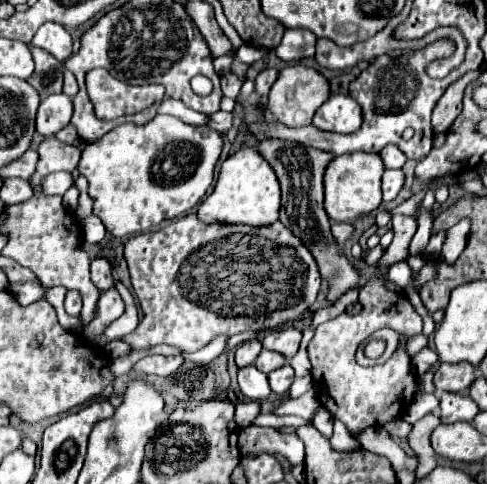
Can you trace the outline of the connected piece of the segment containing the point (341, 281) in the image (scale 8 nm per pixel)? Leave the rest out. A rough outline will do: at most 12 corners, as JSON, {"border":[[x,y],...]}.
{"border":[[266,138],[280,222],[314,256],[336,304],[360,272],[332,236],[322,174],[334,154]]}

